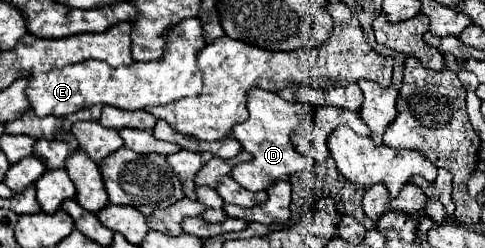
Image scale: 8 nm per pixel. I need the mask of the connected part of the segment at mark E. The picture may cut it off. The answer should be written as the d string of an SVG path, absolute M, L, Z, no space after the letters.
M183 19L173 29L169 29L165 53L159 61L111 67L97 59L87 59L83 63L51 69L49 73L39 73L29 77L25 95L27 101L39 117L59 115L65 117L79 109L91 107L95 103L115 105L119 109L143 109L149 105L165 105L189 95L199 95L203 87L201 69L197 67L197 51L205 47L201 21Z

